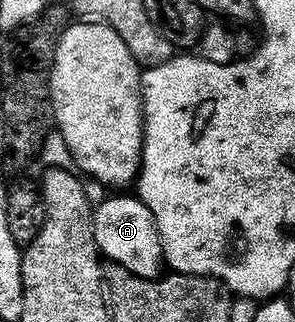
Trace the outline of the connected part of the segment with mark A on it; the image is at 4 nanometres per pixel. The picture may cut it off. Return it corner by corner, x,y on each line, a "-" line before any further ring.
110,194
107,200
97,201
92,212
94,221
94,241
99,253
109,263
124,266
132,274
140,278
153,280
164,268
162,255
162,239
154,221
154,215
148,206
137,195
122,196
126,194

